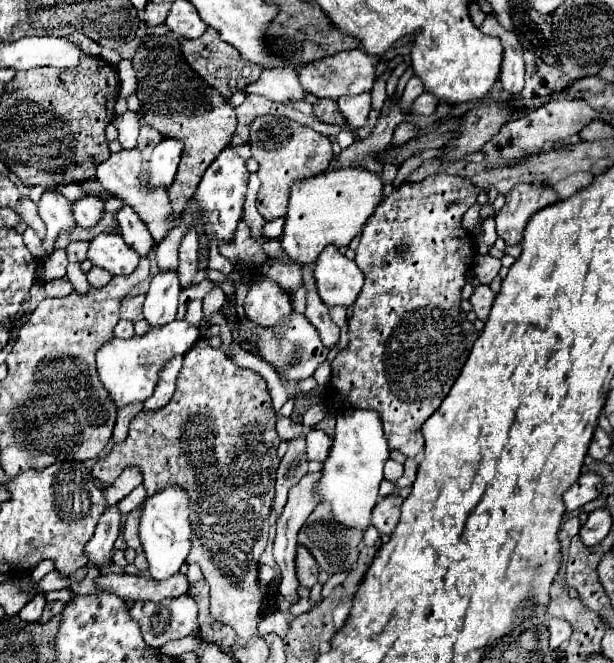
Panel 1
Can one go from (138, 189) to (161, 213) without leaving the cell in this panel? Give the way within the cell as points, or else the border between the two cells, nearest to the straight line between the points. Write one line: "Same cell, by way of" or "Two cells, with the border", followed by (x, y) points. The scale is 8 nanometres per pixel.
Same cell, by way of (145, 200)

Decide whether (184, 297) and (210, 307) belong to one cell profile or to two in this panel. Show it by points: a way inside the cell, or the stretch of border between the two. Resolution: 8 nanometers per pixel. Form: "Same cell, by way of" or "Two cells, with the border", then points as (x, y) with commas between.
Two cells, with the border (203, 299), (205, 298), (205, 296), (207, 296), (207, 294), (209, 294), (209, 292), (211, 292), (211, 290), (213, 290), (214, 287), (217, 286)

